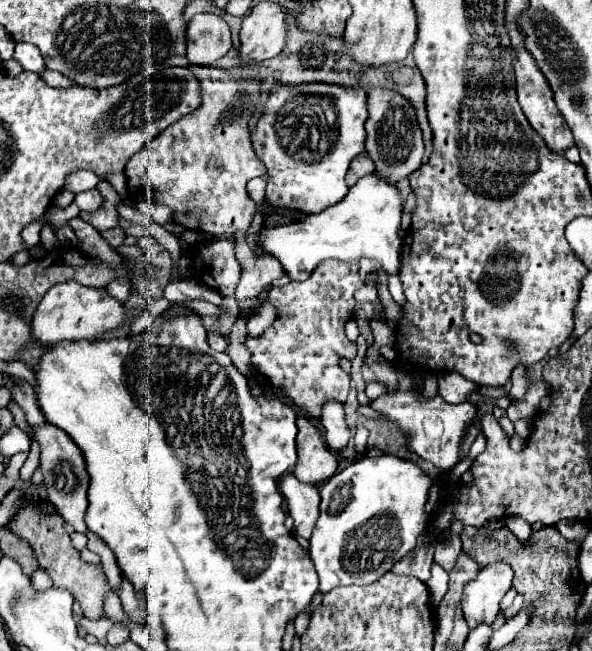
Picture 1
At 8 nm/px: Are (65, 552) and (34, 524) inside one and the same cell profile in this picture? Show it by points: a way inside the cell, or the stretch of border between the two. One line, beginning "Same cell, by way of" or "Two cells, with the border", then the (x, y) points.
Same cell, by way of (34, 525)

